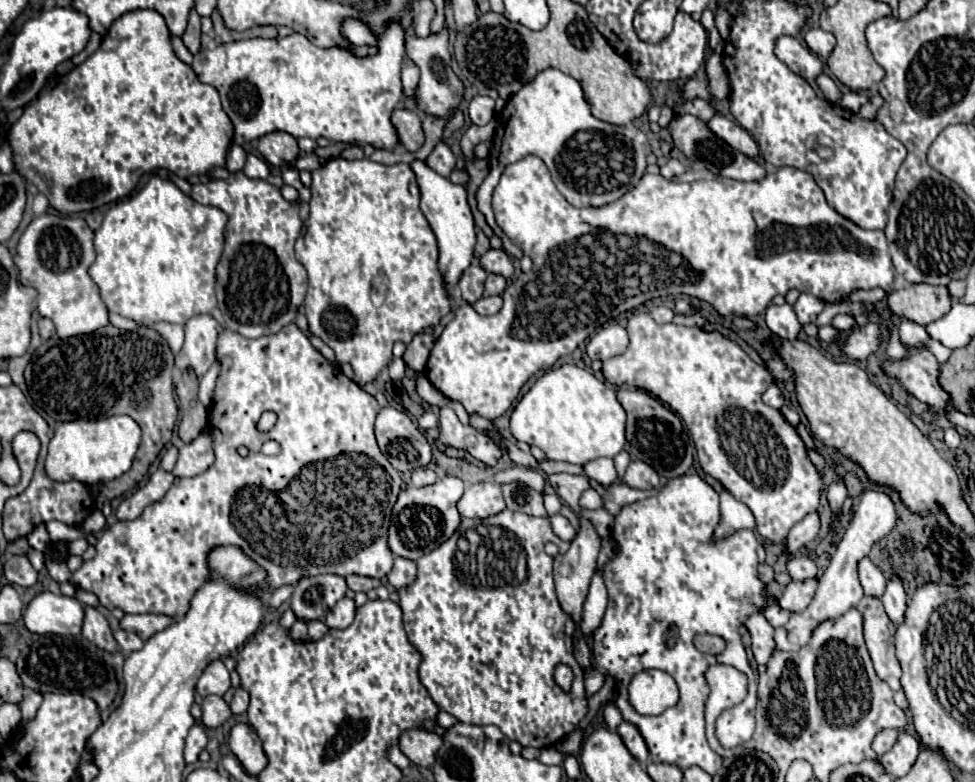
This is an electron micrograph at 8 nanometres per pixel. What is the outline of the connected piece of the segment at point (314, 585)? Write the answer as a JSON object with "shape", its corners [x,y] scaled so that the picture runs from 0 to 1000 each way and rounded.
{"shape":[[[330,734],[310,739],[302,752],[297,777],[310,795],[328,793],[334,788],[338,775],[343,775],[353,760],[355,760],[355,744],[351,737]]]}

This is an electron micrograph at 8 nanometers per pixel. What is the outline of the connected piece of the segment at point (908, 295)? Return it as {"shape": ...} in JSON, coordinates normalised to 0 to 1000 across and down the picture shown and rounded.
{"shape":[[[935,363],[911,379],[915,402],[931,407],[946,417],[952,417],[954,412],[966,407],[976,394],[976,386],[978,381],[970,366],[954,363]]]}

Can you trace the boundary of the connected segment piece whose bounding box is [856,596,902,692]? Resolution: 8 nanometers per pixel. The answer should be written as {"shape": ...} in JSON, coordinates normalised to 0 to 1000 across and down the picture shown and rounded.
{"shape":[[[886,762],[878,777],[886,785],[886,816],[896,847],[896,857],[917,885],[921,885],[925,880],[923,877],[925,857],[917,839],[919,803],[915,801],[901,765]]]}

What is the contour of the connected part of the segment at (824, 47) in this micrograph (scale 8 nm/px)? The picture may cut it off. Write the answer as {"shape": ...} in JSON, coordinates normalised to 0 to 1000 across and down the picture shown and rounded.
{"shape":[[[833,36],[833,38],[829,38],[829,41],[825,43],[825,51],[827,51],[829,61],[831,61],[837,72],[841,72],[843,77],[847,77],[849,69],[851,69],[851,66],[855,64],[855,59],[857,59],[857,49],[855,49],[851,41],[845,41],[843,36]]]}

